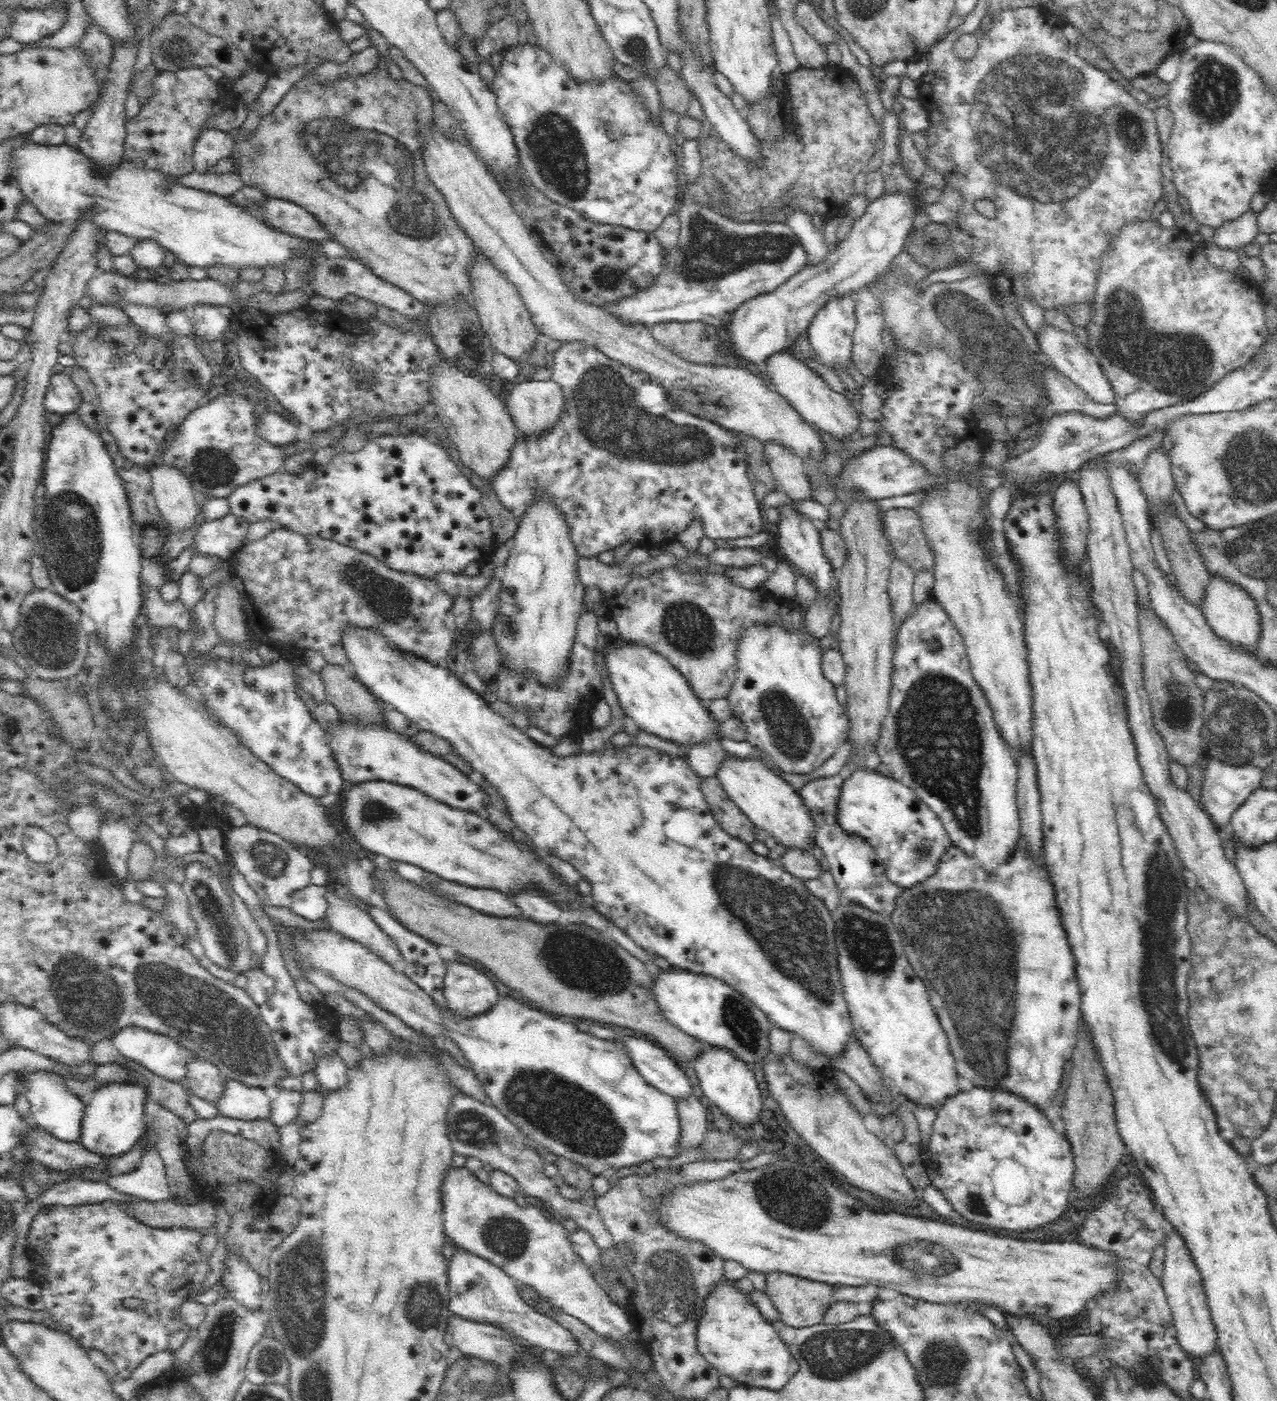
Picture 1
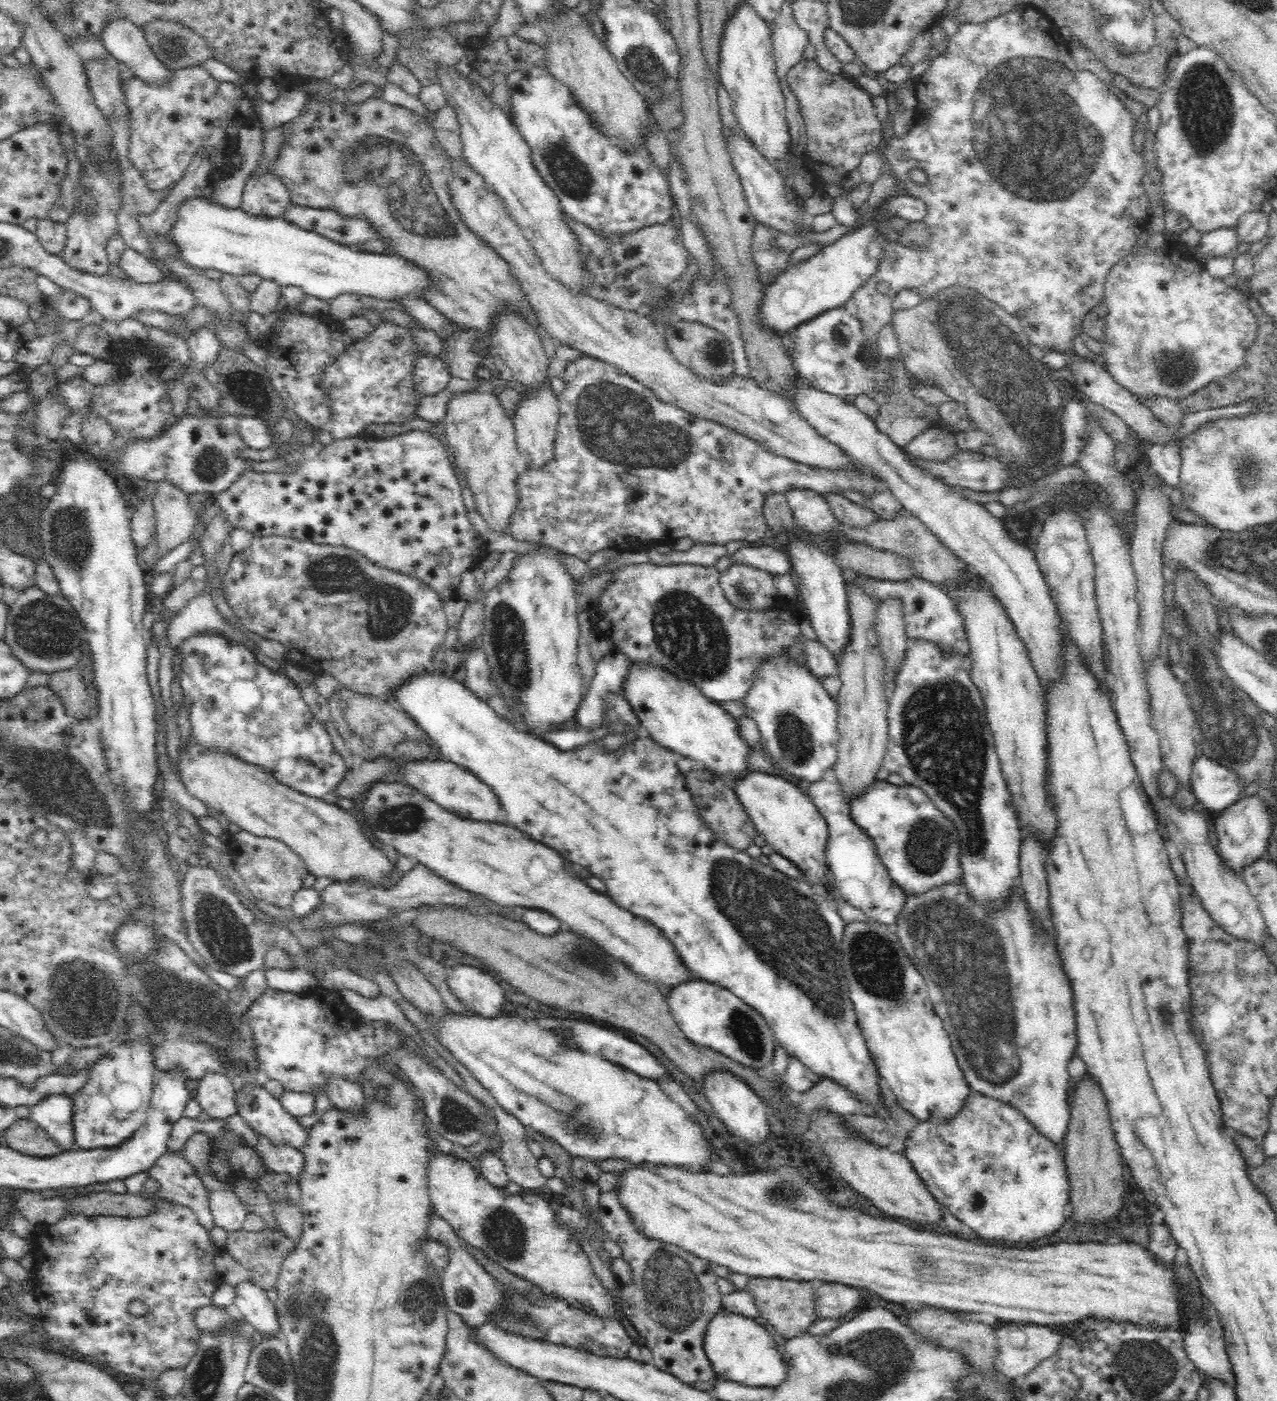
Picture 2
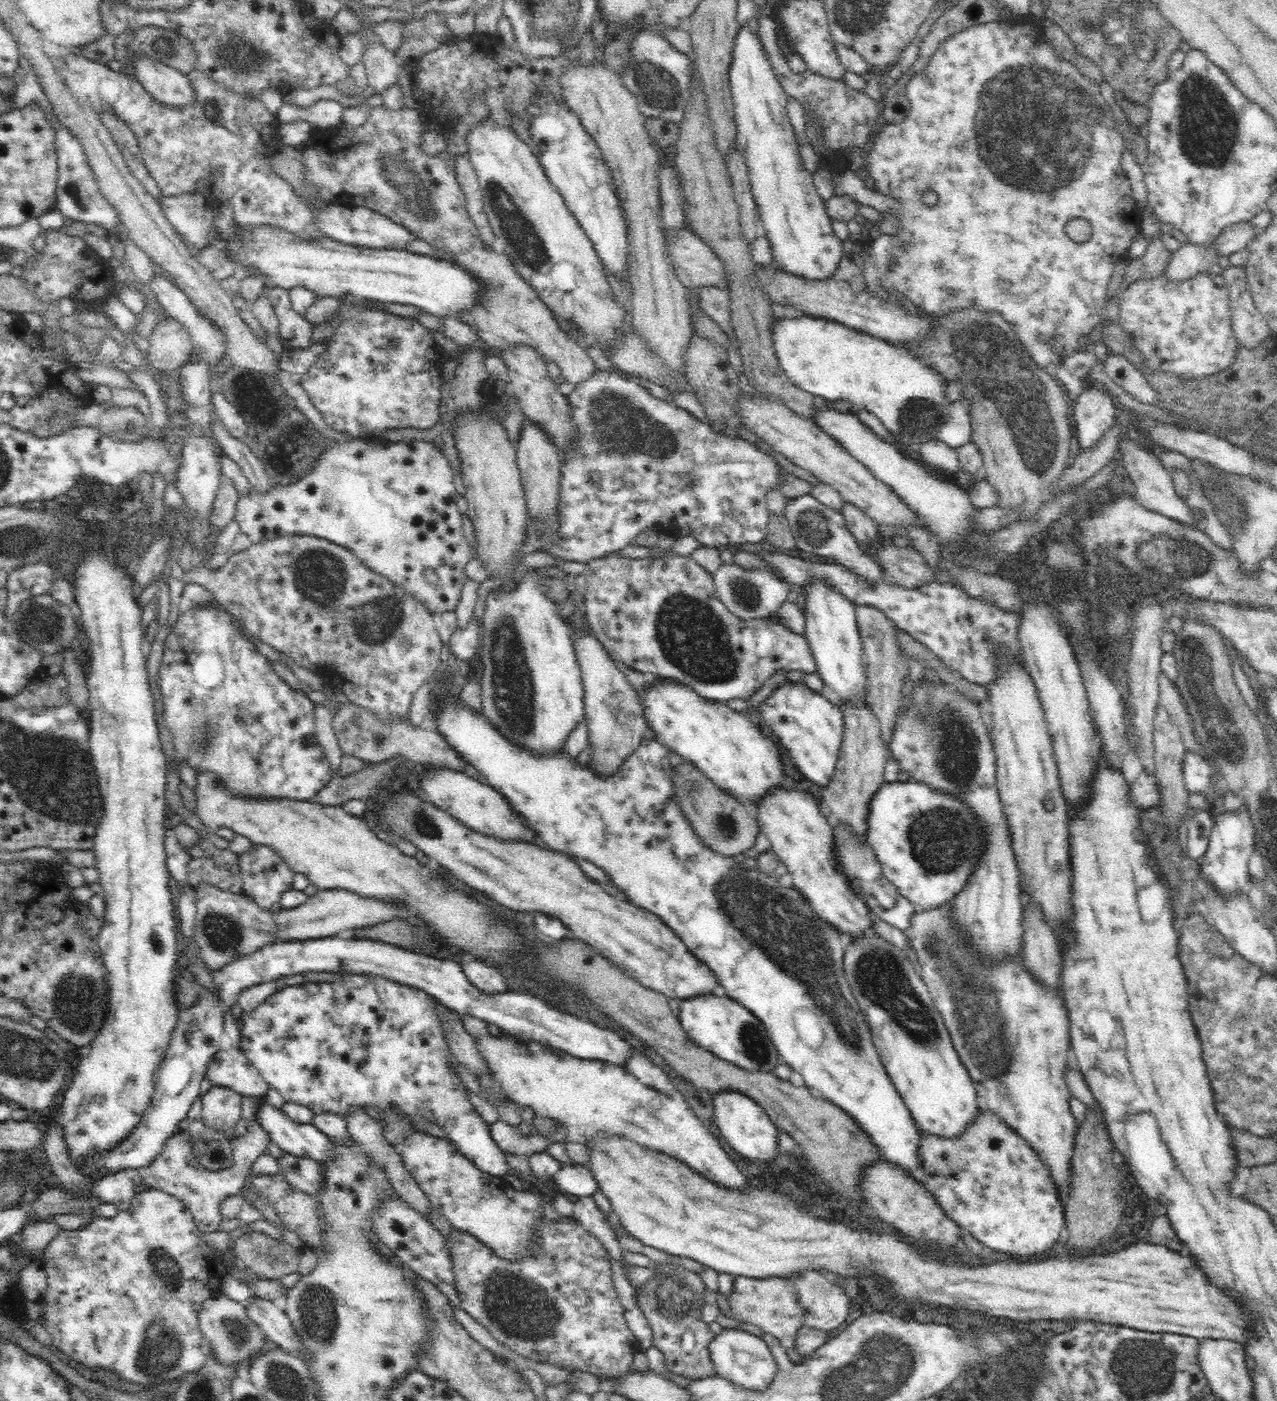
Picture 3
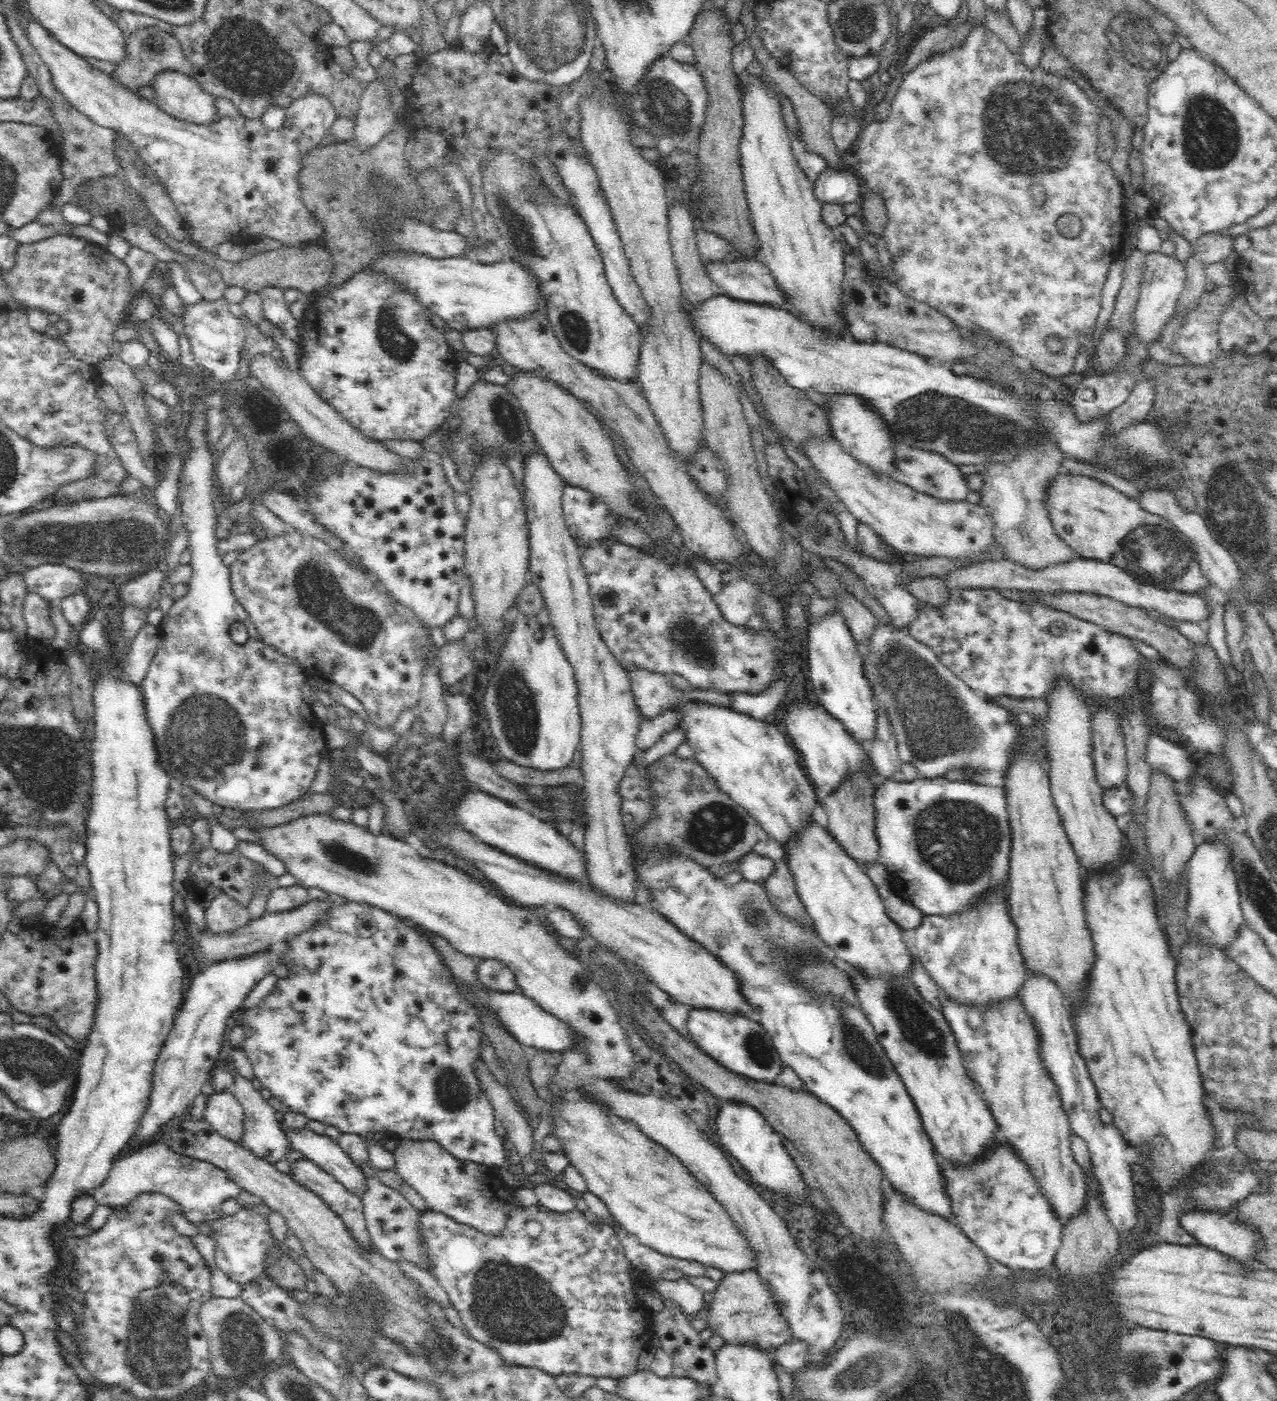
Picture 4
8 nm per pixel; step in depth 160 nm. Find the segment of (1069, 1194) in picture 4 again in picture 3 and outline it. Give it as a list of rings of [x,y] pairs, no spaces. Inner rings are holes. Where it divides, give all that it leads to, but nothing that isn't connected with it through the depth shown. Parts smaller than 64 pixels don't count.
[[[946,900],[942,902],[940,906],[934,906],[934,908],[917,908],[910,914],[910,920],[908,920],[908,928],[904,930],[904,934],[908,933],[908,940],[910,942],[910,949],[912,954],[916,954],[918,958],[918,964],[920,964],[919,974],[922,980],[925,982],[932,1000],[934,1000],[934,1006],[936,1010],[943,1016],[945,1025],[951,1034],[953,1040],[953,1046],[958,1053],[960,1062],[964,1065],[964,1068],[968,1071],[970,1080],[976,1089],[976,1102],[979,1108],[986,1110],[989,1108],[999,1114],[1018,1134],[1026,1138],[1026,1141],[1030,1141],[1030,1145],[1042,1155],[1042,1159],[1050,1166],[1050,1171],[1054,1175],[1054,1181],[1058,1185],[1062,1198],[1066,1199],[1066,1192],[1068,1190],[1070,1158],[1073,1150],[1074,1143],[1074,1130],[1076,1130],[1076,1120],[1074,1115],[1070,1111],[1070,1105],[1068,1100],[1072,1098],[1070,1090],[1066,1085],[1066,1069],[1072,1063],[1070,1059],[1069,1050],[1071,1049],[1071,1020],[1069,1017],[1069,1010],[1063,997],[1063,989],[1060,987],[1060,983],[1049,984],[1044,982],[1039,976],[1036,976],[1029,966],[1025,965],[1025,958],[1022,955],[1022,948],[1018,953],[1014,955],[1008,955],[1005,953],[1000,957],[994,957],[994,955],[984,955],[980,953],[978,945],[975,944],[971,932],[968,928],[963,928],[957,920],[957,914],[955,914],[955,901]]]

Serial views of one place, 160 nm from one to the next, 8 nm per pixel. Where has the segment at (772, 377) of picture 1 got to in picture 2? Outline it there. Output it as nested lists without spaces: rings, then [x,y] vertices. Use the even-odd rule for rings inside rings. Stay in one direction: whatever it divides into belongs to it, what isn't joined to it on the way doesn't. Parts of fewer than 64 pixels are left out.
[[[799,373],[794,378],[788,378],[787,395],[812,428],[836,443],[853,461],[868,465],[904,507],[919,516],[948,548],[985,580],[1004,603],[1008,616],[1026,643],[1040,681],[1046,683],[1054,677],[1057,674],[1058,650],[1062,644],[1062,623],[1035,551],[1032,552],[1024,542],[1014,538],[1004,522],[994,517],[986,507],[965,499],[960,492],[915,468],[906,459],[908,454],[887,434],[880,433],[875,419],[862,412],[855,403],[849,404],[846,396],[814,388]]]

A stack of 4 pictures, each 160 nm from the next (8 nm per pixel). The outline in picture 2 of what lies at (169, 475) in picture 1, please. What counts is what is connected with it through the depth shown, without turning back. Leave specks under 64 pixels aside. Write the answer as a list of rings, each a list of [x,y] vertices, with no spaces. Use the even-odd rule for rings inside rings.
[[[169,478],[154,481],[150,501],[155,514],[158,551],[163,557],[194,534],[199,516],[190,494]]]

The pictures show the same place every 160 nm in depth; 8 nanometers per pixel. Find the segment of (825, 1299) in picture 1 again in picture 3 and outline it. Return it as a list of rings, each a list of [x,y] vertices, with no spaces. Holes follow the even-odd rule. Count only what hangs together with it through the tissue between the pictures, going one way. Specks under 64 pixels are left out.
[[[736,1277],[735,1287],[729,1299],[736,1319],[755,1324],[763,1331],[774,1335],[792,1362],[802,1360],[796,1342],[808,1312],[799,1298],[798,1285],[791,1279]]]

